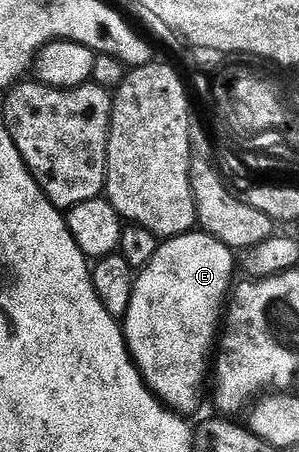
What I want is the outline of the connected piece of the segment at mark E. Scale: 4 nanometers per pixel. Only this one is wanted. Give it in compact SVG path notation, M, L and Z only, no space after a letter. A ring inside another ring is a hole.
M180 234L176 238L165 239L159 245L156 256L152 256L150 263L134 280L134 297L124 319L127 347L147 386L154 391L154 397L182 416L190 416L197 408L198 401L202 398L206 373L209 370L211 373L212 370L212 355L220 334L224 307L235 281L233 257L235 258L235 255L230 247L216 240L211 234Z

